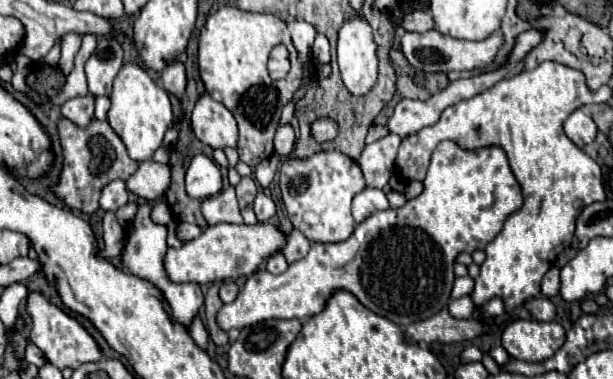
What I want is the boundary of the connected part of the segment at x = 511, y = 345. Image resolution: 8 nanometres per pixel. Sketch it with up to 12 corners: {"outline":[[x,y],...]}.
{"outline":[[513,319],[503,349],[541,363],[565,343],[557,321]]}

